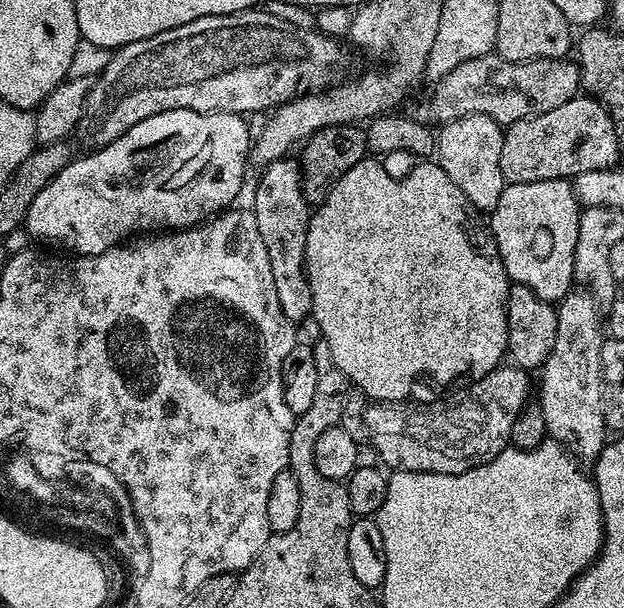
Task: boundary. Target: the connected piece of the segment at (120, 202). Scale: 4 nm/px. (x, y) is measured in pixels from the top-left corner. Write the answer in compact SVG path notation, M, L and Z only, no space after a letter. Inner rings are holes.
M167 110L161 114L150 116L138 124L134 124L134 128L130 128L122 136L118 136L118 140L93 149L85 158L77 157L66 168L62 168L58 172L58 176L54 176L54 180L50 180L50 184L46 184L46 188L42 188L42 192L38 192L38 196L34 196L24 226L33 239L41 238L44 242L65 246L66 249L73 250L68 252L76 256L101 254L111 246L119 246L125 240L143 235L145 232L179 232L188 229L189 226L199 226L201 222L219 215L222 208L231 207L235 203L232 201L239 196L240 189L244 186L244 165L247 167L250 162L250 134L248 138L248 126L244 122L247 121L241 115L227 112L199 114L193 110Z

